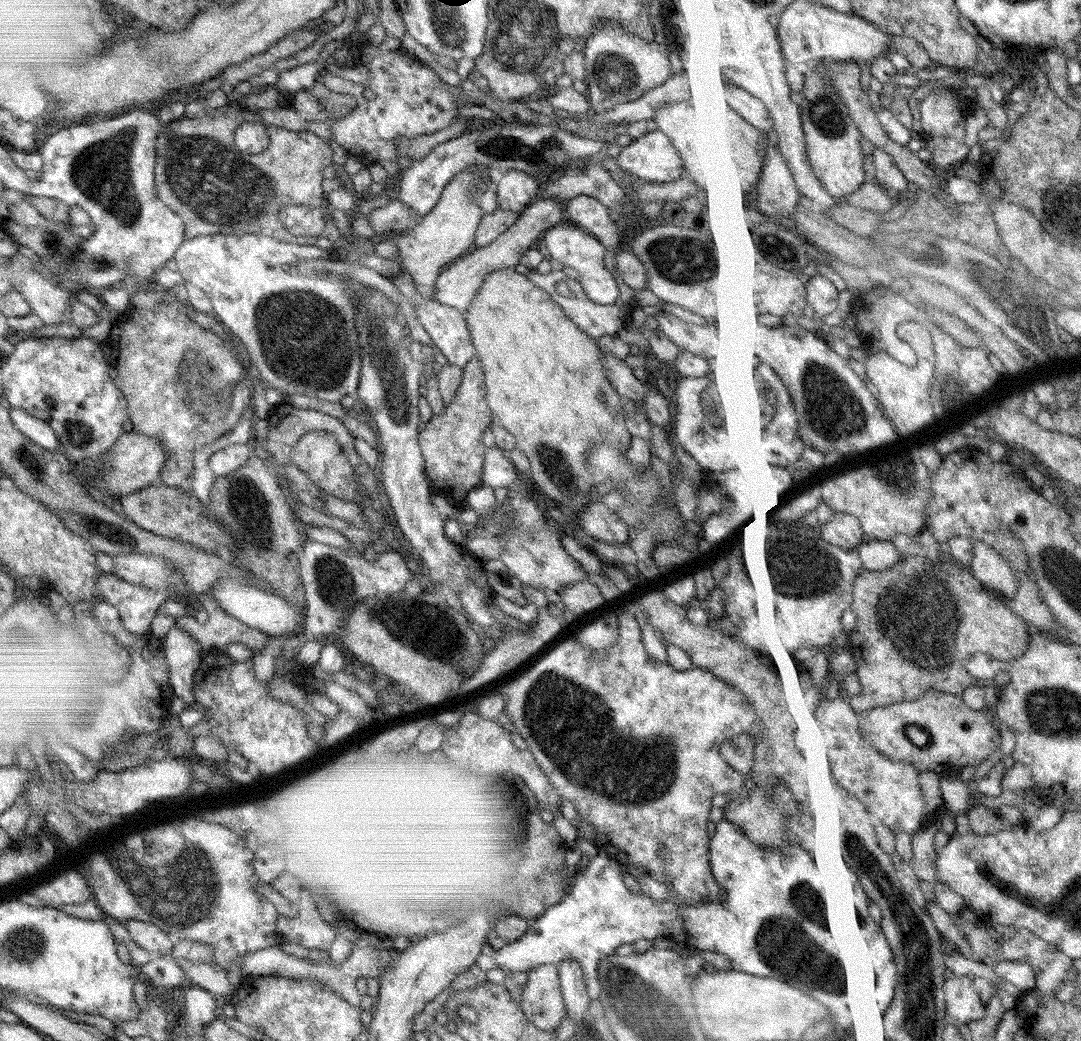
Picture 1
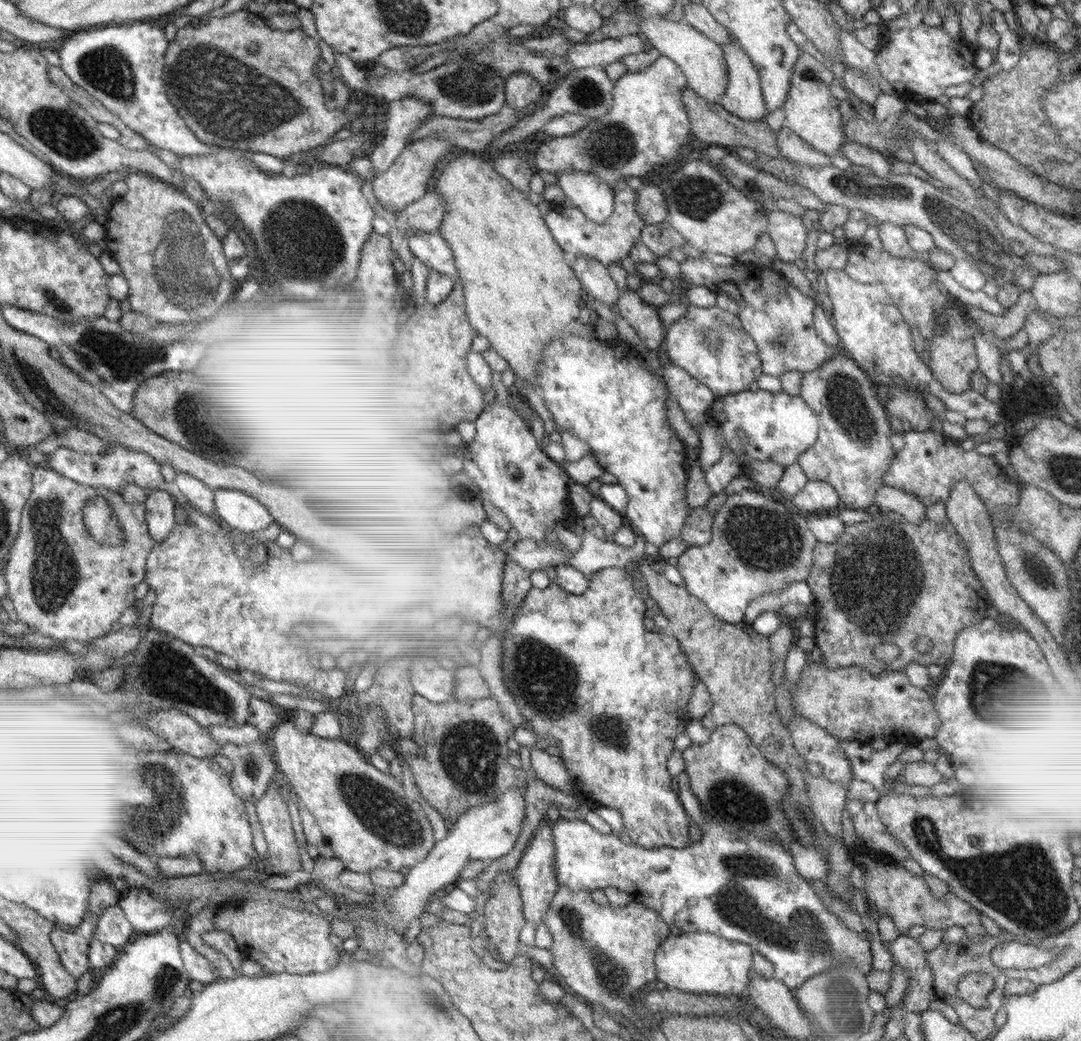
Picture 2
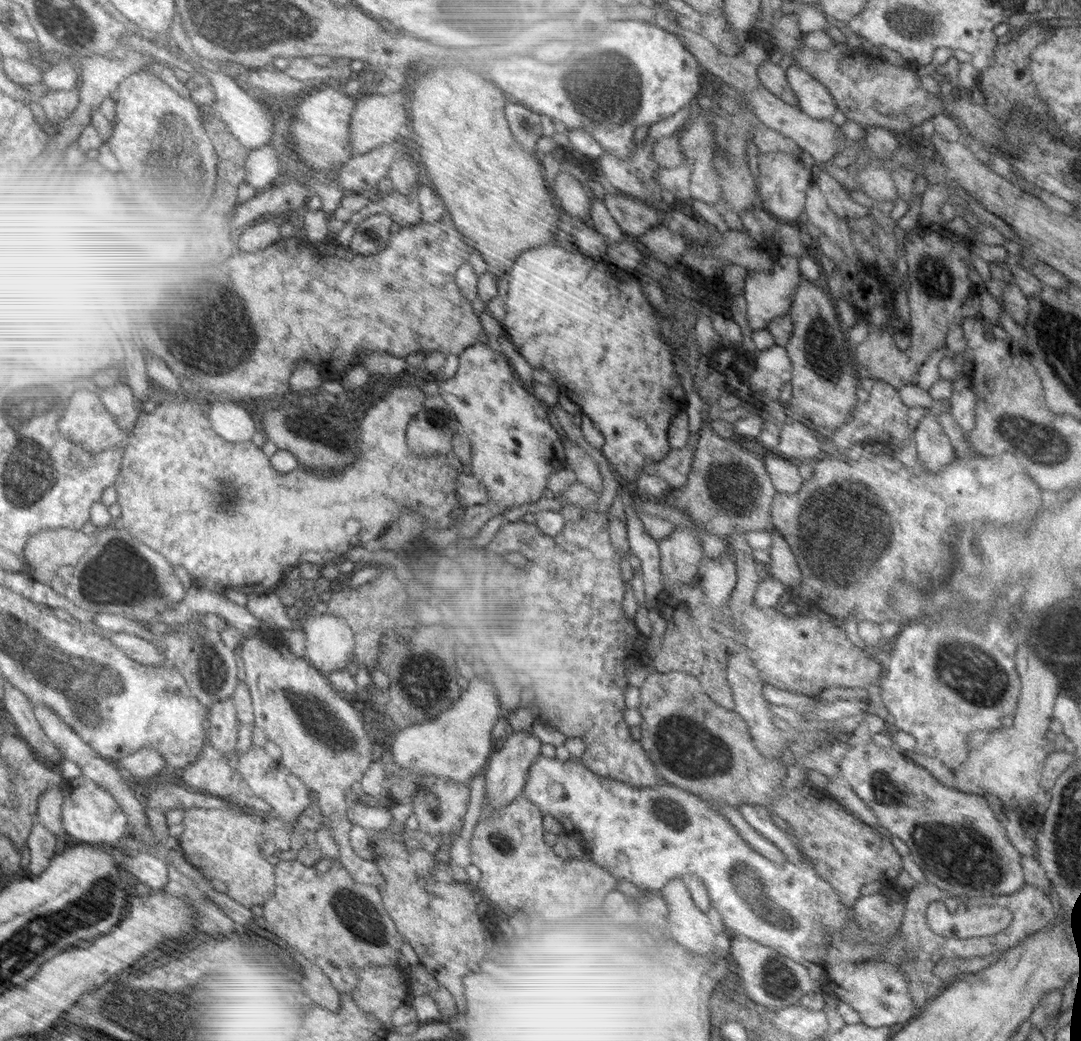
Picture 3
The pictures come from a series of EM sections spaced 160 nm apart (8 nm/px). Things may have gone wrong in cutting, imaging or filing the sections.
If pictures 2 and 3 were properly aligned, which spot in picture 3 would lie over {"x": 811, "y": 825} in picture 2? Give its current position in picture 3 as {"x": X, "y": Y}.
{"x": 762, "y": 777}

